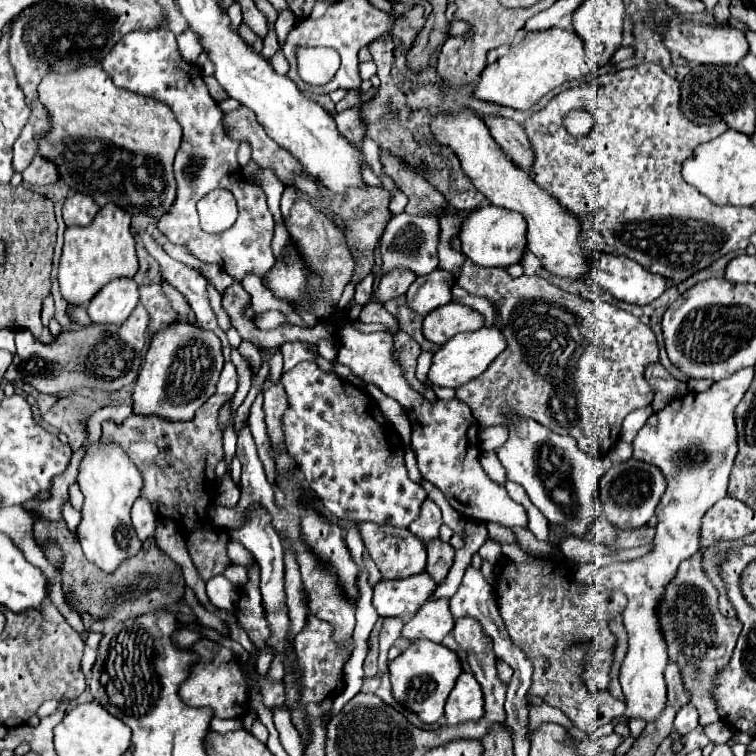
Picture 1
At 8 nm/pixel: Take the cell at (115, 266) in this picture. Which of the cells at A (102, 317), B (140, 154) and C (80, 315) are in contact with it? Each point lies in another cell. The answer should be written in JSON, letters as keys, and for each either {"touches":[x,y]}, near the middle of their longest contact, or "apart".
{"A":{"touches":[105,286]},"B":{"touches":[118,206]},"C":{"touches":[77,304]}}

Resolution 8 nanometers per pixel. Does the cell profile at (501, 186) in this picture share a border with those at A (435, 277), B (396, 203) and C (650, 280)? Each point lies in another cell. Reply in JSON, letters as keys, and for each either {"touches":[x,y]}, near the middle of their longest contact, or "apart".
{"A":"apart","B":"apart","C":{"touches":[589,265]}}

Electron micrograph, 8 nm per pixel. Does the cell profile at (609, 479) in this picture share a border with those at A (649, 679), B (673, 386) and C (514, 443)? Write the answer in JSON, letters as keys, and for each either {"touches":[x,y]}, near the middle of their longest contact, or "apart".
{"A":{"touches":[662,474]},"B":"apart","C":{"touches":[598,490]}}

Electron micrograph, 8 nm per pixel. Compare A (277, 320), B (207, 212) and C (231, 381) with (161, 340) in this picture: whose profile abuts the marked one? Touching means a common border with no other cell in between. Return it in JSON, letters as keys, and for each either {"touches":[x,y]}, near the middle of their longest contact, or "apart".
{"A":"apart","B":"apart","C":{"touches":[219,377]}}

